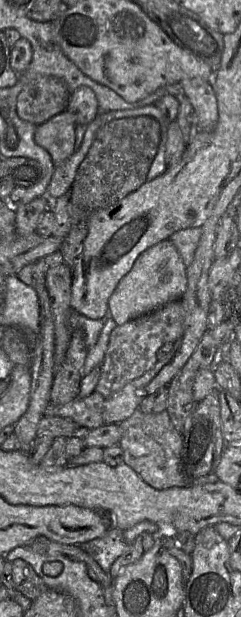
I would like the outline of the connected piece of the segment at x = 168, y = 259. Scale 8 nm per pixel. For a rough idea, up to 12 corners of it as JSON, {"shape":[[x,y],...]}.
{"shape":[[170,239],[119,281],[109,315],[124,323],[181,298],[187,267]]}

